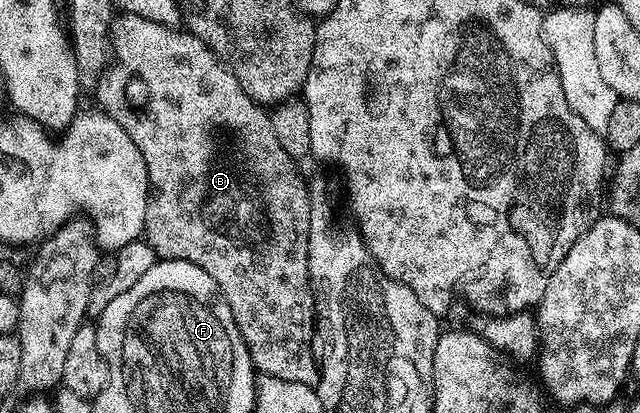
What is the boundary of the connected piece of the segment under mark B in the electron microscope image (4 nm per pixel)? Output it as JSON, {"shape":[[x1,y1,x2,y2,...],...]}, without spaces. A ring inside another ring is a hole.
{"shape":[[124,16,115,23,114,26,114,66,116,62,116,71,113,72,112,86,116,90,108,90,105,92,102,102,103,113,109,114,118,124,122,124,122,128,126,132,126,136,130,136,130,140,134,140,134,144,138,144,138,152,142,152,142,160,146,160,146,172,148,173,148,184,150,193,148,195,148,207,146,208,146,220,144,221,143,237,152,246,153,252,156,253,157,259,169,262,170,260,186,260,190,264,198,264,198,268,202,268,202,272,206,272,218,284,221,296,226,300,226,304,230,308,230,312,234,316,234,324,238,328,238,332,242,336,242,340,248,345,248,351,252,357,253,367,260,374,269,374,278,380,288,380,294,384,304,384,306,386,315,387,320,381,320,371,318,369,318,358,312,355,312,322,314,326,314,315,316,314,316,299,312,289,312,280,308,277,308,237,310,236,310,196,308,195,309,183,304,182,304,178,300,175,297,159,291,158,286,152,286,148,282,148,282,144,278,144,278,136,274,136,274,128,269,111,263,105,257,102,245,92,242,84,238,84,238,80,232,71,217,58,216,54,203,42,201,38,195,38,193,34,181,32,171,26,163,26,154,20,146,20,145,18,134,18]]}

